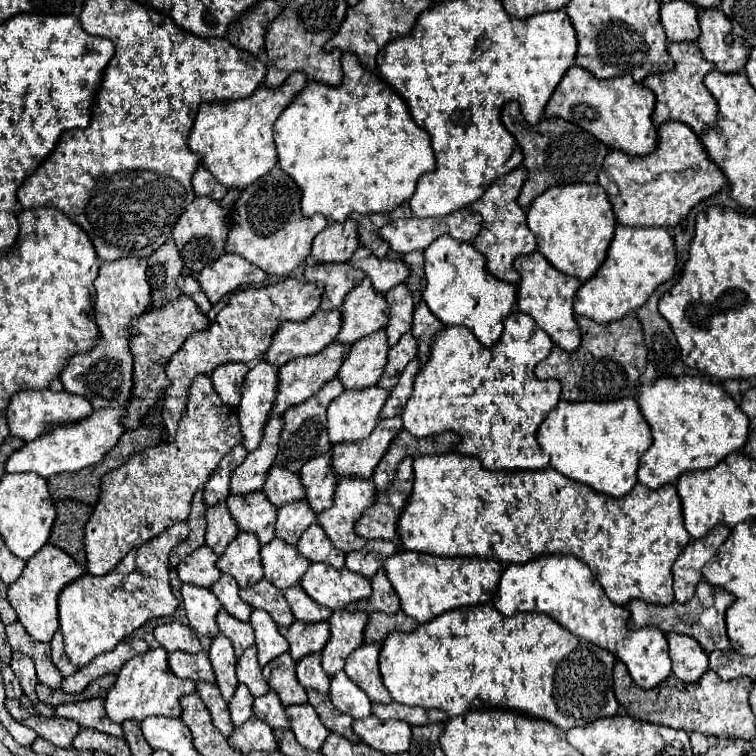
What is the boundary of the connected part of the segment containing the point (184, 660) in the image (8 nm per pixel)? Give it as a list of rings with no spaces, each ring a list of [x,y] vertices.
[[[175,651],[169,655],[169,667],[181,679],[191,679],[195,683],[197,681],[215,681],[215,673],[213,673],[207,651],[199,651],[195,655]]]

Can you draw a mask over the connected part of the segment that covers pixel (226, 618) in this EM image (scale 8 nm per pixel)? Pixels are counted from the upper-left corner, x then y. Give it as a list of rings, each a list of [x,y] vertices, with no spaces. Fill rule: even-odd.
[[[225,609],[219,611],[219,615],[217,615],[217,625],[219,625],[221,633],[231,639],[237,657],[241,657],[243,651],[245,651],[249,645],[253,645],[253,627],[251,627],[249,623],[243,623],[243,621],[231,617]]]

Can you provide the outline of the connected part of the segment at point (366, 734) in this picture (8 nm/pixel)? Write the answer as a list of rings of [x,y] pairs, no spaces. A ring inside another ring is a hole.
[[[375,715],[353,721],[353,731],[369,747],[383,751],[385,755],[395,755],[407,751],[411,743],[411,725],[403,721],[383,721]]]

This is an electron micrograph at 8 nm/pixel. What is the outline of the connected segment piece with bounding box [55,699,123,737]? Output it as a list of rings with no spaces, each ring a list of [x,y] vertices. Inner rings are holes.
[[[87,699],[87,701],[75,701],[75,703],[65,703],[55,707],[57,717],[73,719],[81,727],[91,727],[97,731],[103,731],[113,737],[123,737],[123,729],[119,723],[113,723],[107,719],[105,713],[105,699]]]

